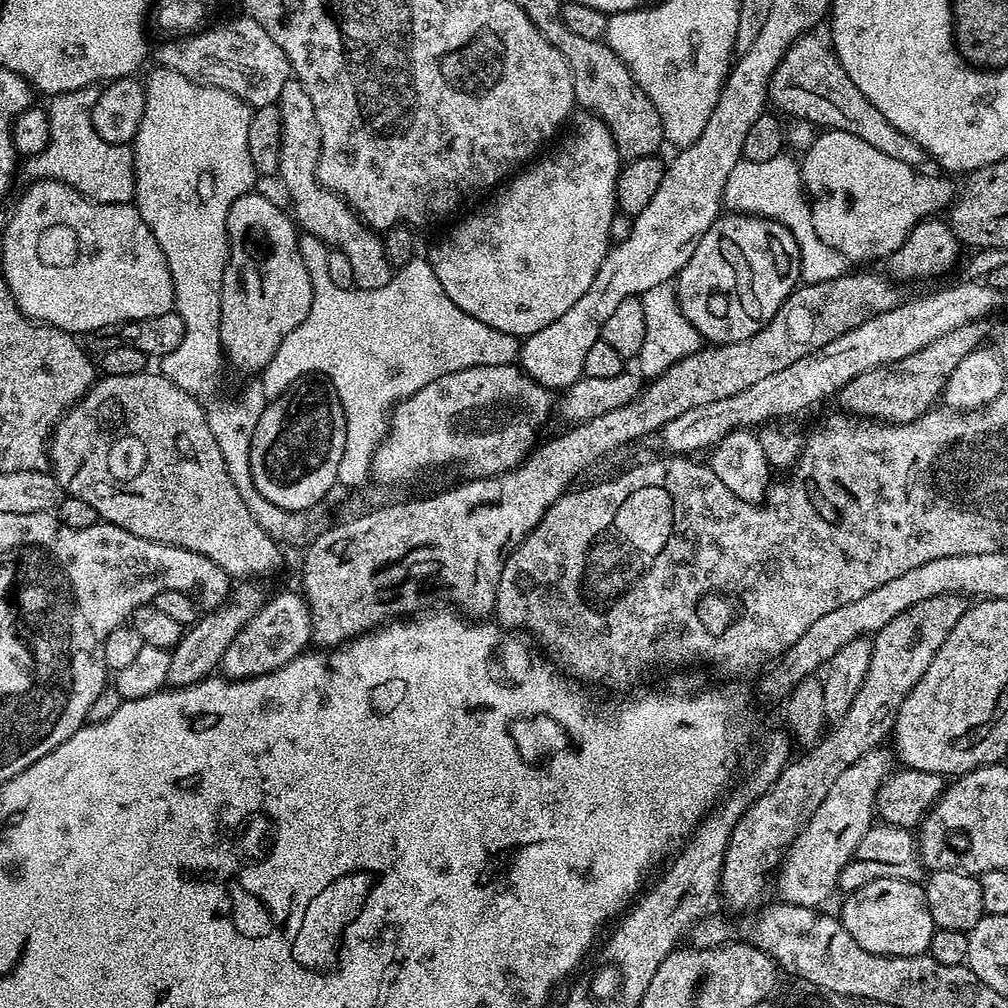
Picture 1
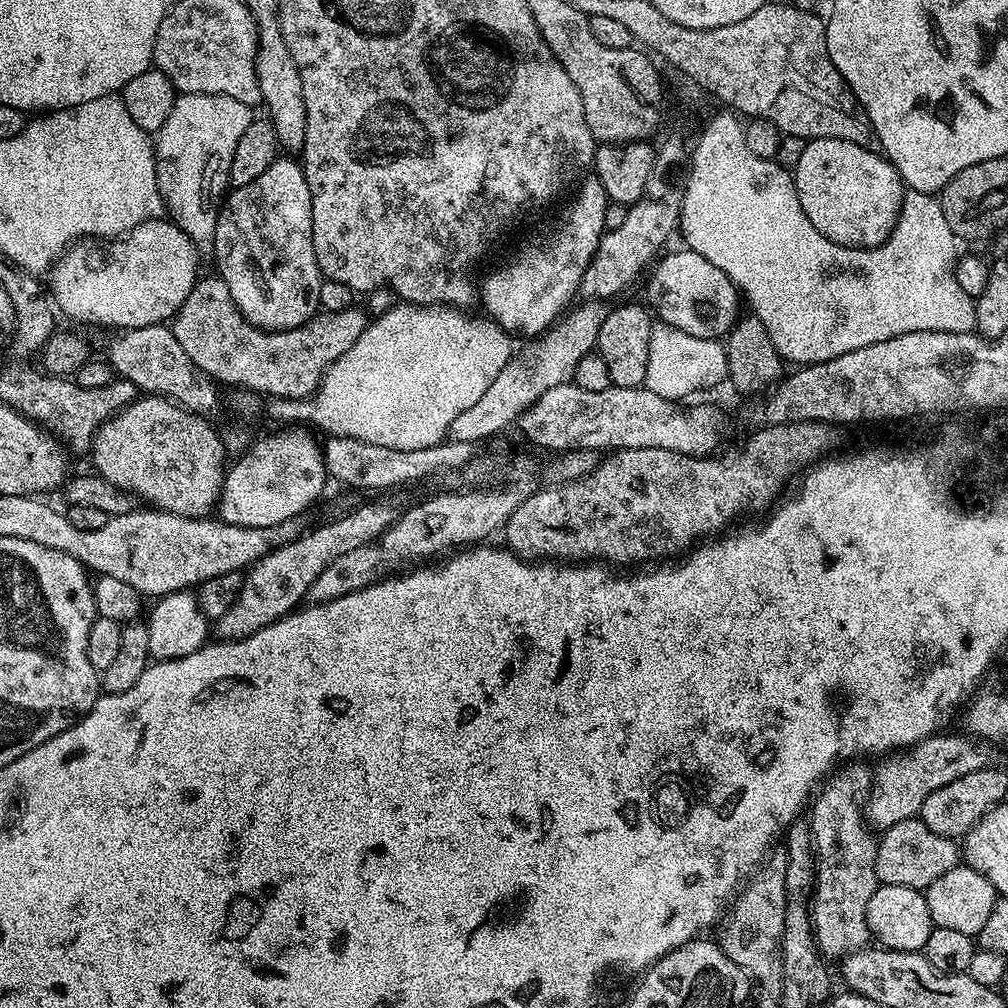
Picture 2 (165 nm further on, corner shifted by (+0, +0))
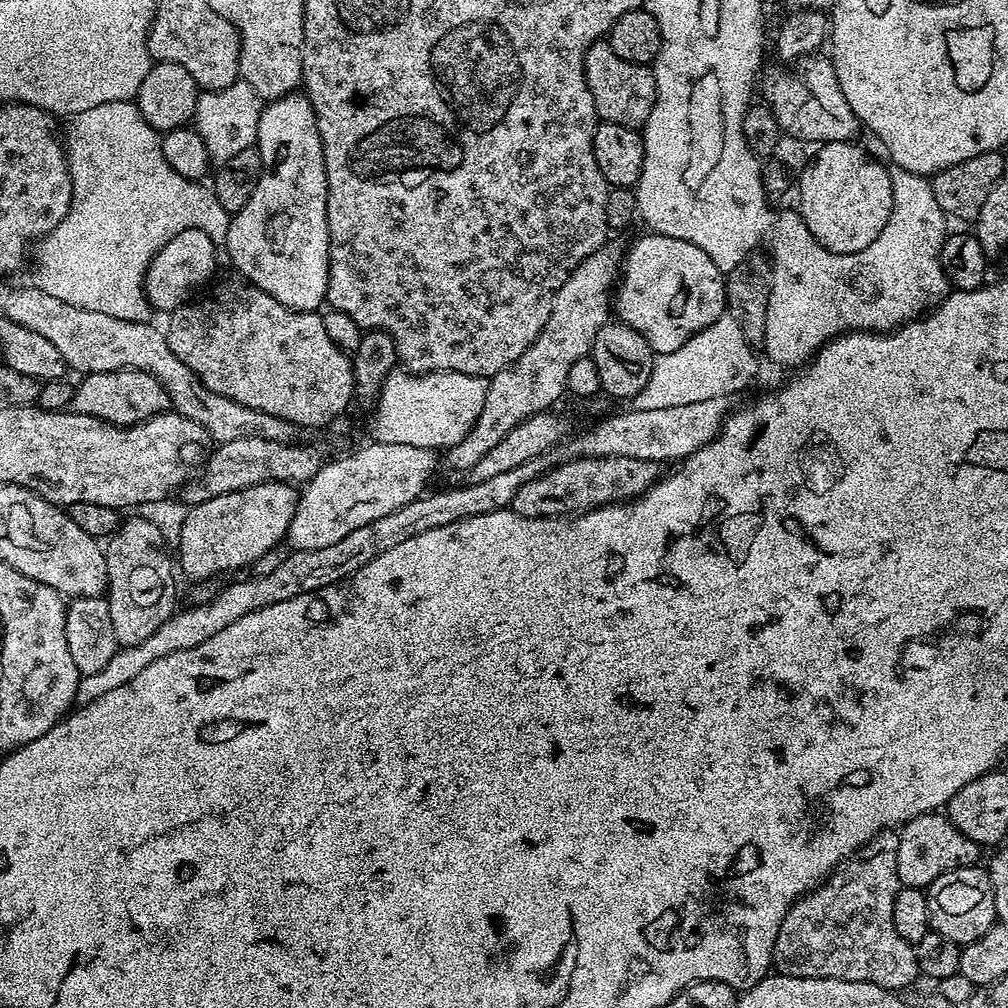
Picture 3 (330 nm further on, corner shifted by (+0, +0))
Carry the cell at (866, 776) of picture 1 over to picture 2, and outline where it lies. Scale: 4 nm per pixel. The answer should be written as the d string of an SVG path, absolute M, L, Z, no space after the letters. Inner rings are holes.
M933 734L925 740L903 750L885 755L875 765L872 774L872 787L868 790L868 799L864 802L864 815L873 829L883 830L898 822L906 822L919 817L922 802L934 790L948 786L965 774L974 774L974 770L993 767L997 763L995 743L971 735L940 736Z

